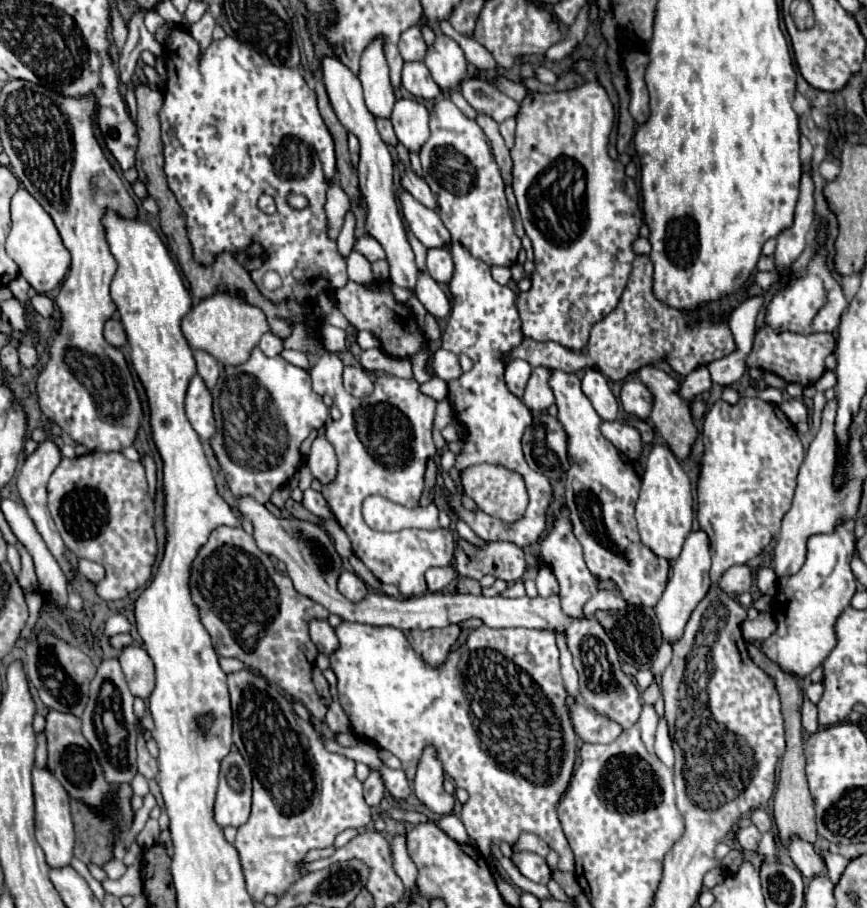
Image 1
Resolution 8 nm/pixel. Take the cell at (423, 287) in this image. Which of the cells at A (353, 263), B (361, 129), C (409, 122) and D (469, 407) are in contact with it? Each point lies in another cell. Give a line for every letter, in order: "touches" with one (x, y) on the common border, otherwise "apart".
A: apart
B: touches (418, 297)
C: apart
D: touches (450, 302)

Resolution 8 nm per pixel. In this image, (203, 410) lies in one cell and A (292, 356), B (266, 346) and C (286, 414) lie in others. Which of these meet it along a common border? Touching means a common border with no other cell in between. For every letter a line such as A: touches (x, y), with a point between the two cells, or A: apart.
A: apart
B: apart
C: touches (213, 416)

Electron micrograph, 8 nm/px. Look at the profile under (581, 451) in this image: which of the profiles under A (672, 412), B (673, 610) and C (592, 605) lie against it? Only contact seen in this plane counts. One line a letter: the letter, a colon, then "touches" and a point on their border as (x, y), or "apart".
A: apart
B: touches (665, 585)
C: touches (625, 600)

